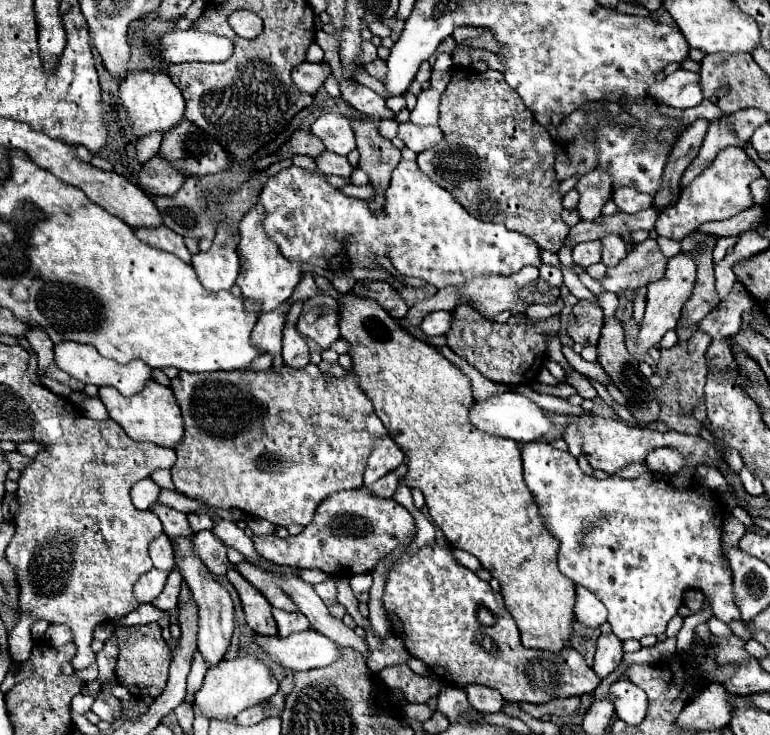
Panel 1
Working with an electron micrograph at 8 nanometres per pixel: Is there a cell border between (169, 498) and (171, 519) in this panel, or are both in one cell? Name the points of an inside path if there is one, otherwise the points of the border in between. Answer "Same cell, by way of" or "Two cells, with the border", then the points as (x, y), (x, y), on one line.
Two cells, with the border (158, 501), (159, 504), (164, 504), (166, 507), (187, 514)

